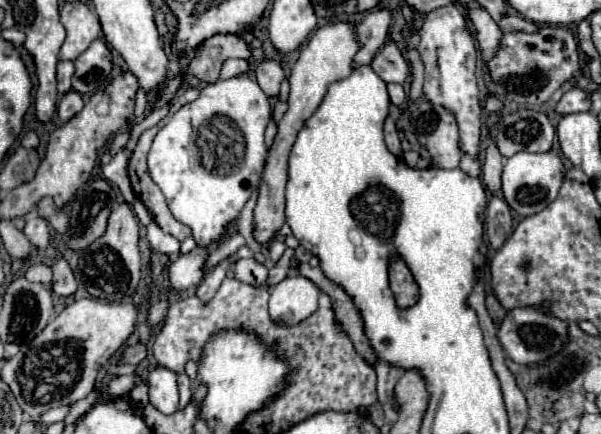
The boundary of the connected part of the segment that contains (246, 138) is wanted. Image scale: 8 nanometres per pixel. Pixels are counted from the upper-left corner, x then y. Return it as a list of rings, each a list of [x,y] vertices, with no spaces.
[[[241,74],[241,76],[207,84],[201,90],[199,98],[185,104],[179,112],[175,112],[173,118],[167,122],[167,126],[161,128],[159,134],[155,136],[147,158],[151,180],[165,194],[171,214],[179,222],[191,228],[193,238],[197,240],[199,246],[207,246],[213,240],[221,238],[225,226],[229,222],[235,222],[241,208],[249,200],[253,188],[259,184],[265,156],[267,156],[263,134],[269,120],[271,120],[269,98],[257,86],[255,80]]]

